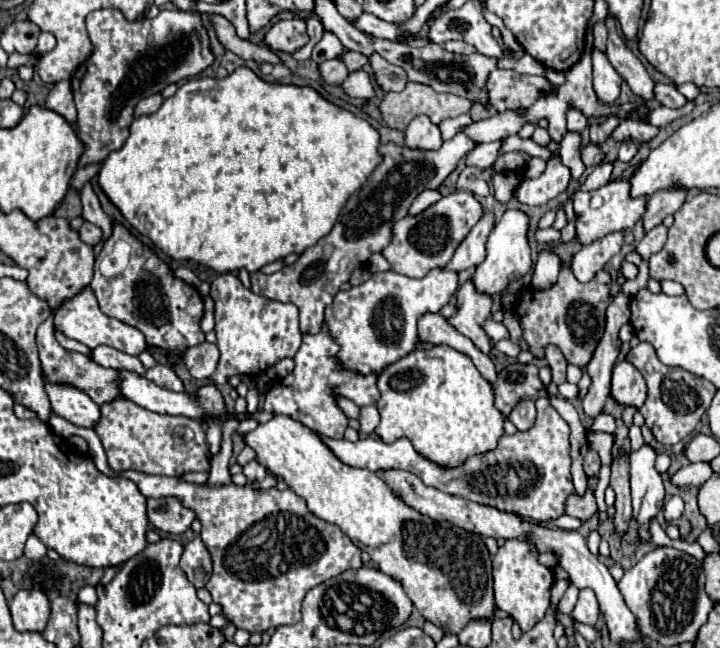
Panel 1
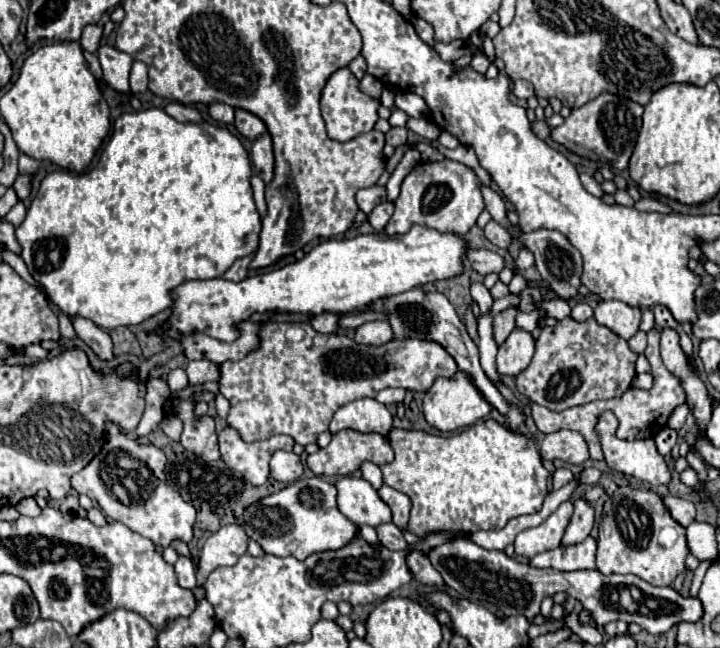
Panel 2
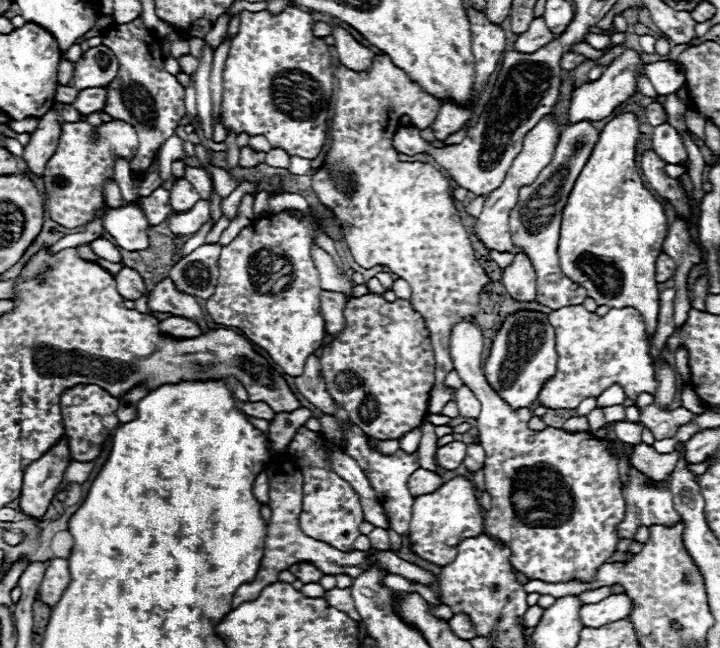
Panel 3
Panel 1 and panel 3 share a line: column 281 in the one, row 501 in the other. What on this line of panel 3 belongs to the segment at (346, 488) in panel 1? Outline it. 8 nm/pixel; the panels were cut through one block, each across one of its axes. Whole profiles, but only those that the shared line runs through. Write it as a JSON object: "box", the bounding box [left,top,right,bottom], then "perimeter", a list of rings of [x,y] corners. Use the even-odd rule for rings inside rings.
{"box":[408,476,484,566],"perimeter":[[[462,476],[446,482],[438,490],[430,494],[422,494],[414,500],[412,506],[412,518],[410,518],[410,528],[408,528],[408,542],[410,550],[436,566],[450,564],[456,558],[458,544],[464,538],[472,538],[484,532],[484,510],[480,508],[476,500],[476,492],[472,482]]]}

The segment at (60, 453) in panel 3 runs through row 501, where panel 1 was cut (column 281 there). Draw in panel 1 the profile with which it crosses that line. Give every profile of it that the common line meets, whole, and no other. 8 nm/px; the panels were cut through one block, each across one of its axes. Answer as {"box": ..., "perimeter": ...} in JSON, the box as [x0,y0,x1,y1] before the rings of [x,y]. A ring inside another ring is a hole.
{"box":[264,18,308,54],"perimeter":[[[302,18],[280,20],[264,36],[264,44],[268,48],[288,54],[302,48],[306,42],[308,42],[308,34],[306,34],[306,22]]]}

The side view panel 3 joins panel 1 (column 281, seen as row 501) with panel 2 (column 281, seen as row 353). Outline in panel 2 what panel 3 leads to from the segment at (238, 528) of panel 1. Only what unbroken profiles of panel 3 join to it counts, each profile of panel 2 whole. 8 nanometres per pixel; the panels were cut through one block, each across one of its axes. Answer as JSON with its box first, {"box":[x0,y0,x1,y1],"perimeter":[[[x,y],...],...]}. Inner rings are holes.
{"box":[270,452,304,482],"perimeter":[[[274,452],[272,462],[270,462],[270,476],[278,482],[294,482],[302,476],[304,466],[298,454],[294,452]]]}

